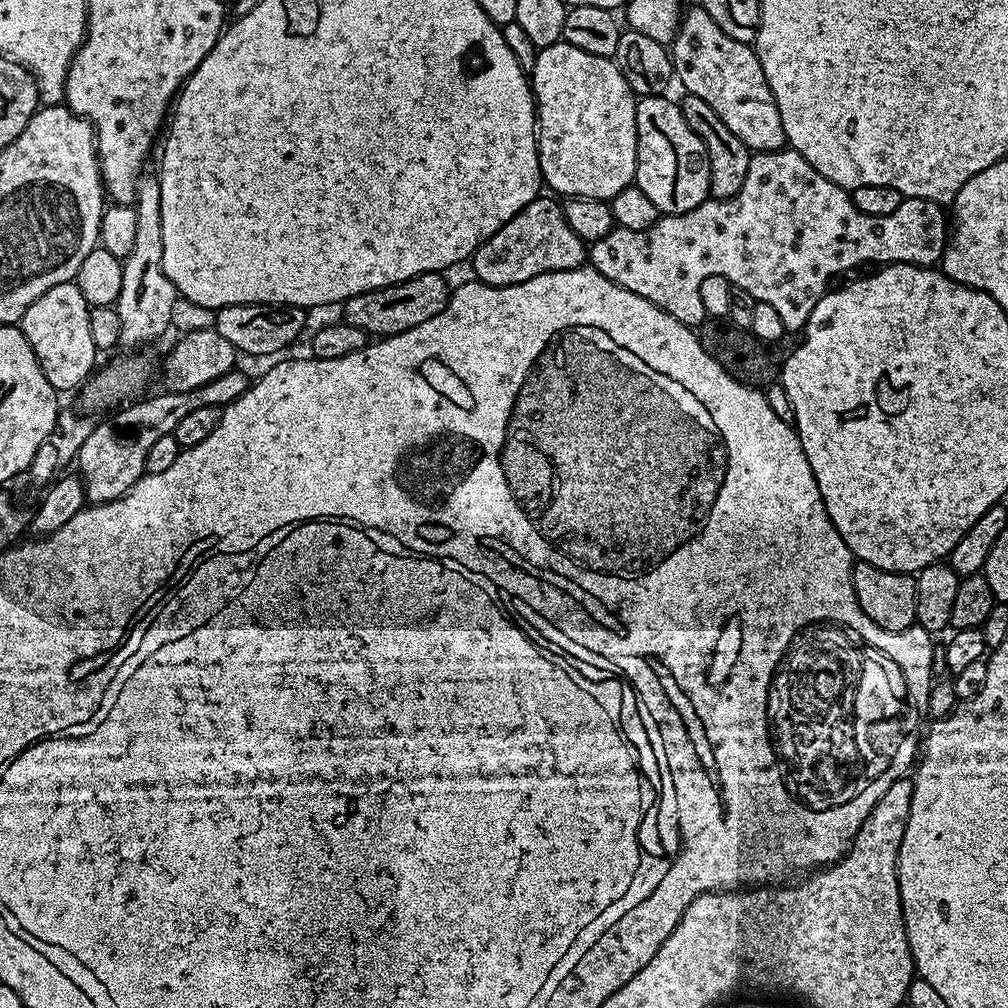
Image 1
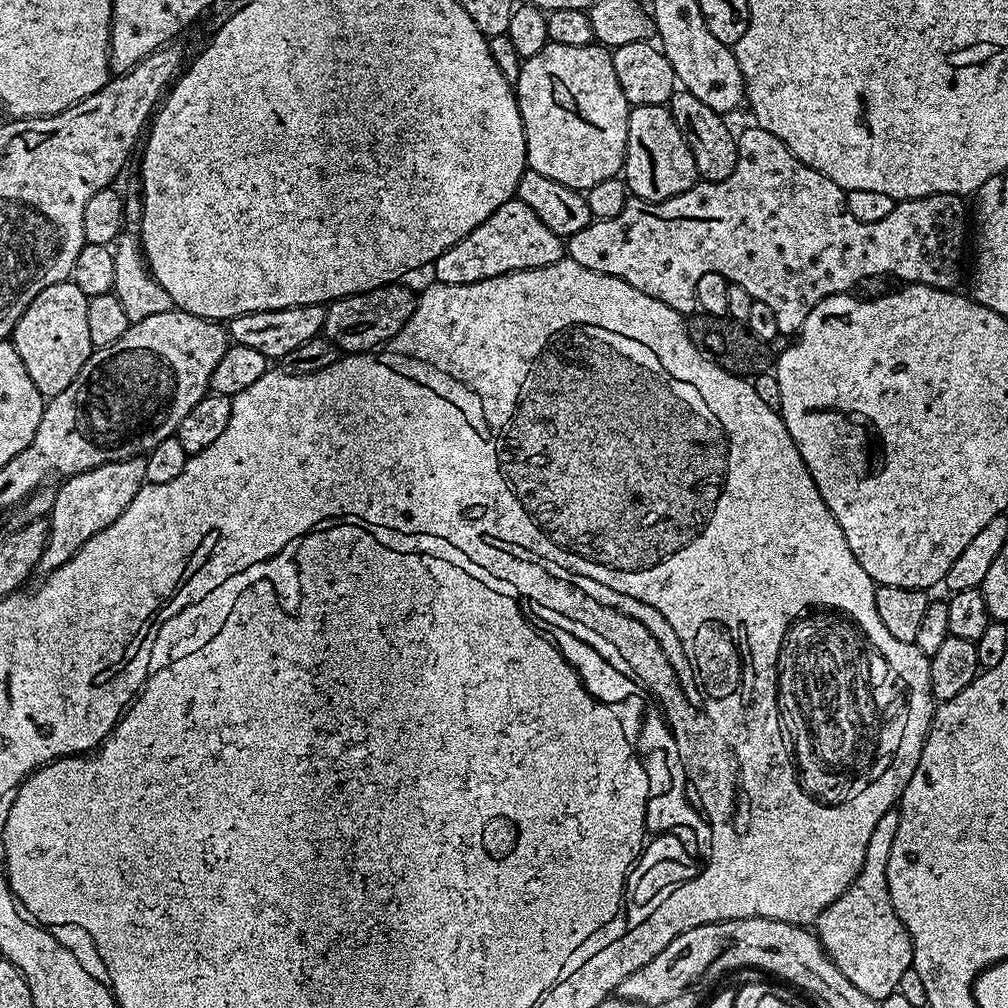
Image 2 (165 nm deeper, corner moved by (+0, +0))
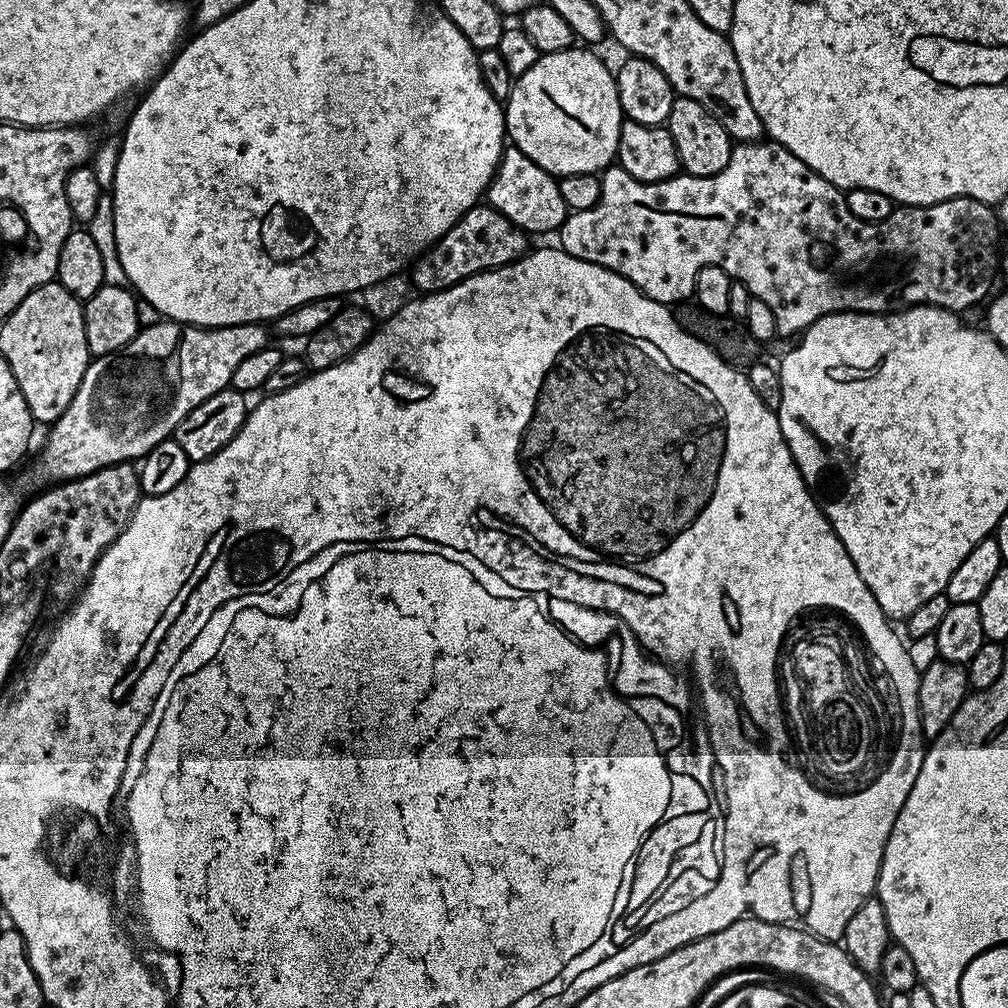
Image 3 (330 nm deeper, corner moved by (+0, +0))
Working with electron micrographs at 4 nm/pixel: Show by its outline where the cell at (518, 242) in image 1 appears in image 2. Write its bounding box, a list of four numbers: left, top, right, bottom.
[434,198,566,284]

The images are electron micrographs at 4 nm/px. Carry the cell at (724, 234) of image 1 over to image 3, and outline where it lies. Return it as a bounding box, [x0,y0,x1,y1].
[558,138,1002,337]

